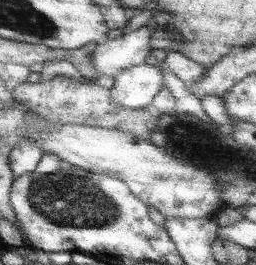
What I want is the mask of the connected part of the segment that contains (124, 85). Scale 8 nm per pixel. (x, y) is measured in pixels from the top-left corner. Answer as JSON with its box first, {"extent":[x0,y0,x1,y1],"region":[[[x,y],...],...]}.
{"extent":[111,64,163,110],"region":[[[147,64],[127,68],[117,78],[111,90],[111,100],[119,108],[129,110],[147,110],[153,102],[153,96],[159,94],[163,84],[163,74]]]}

